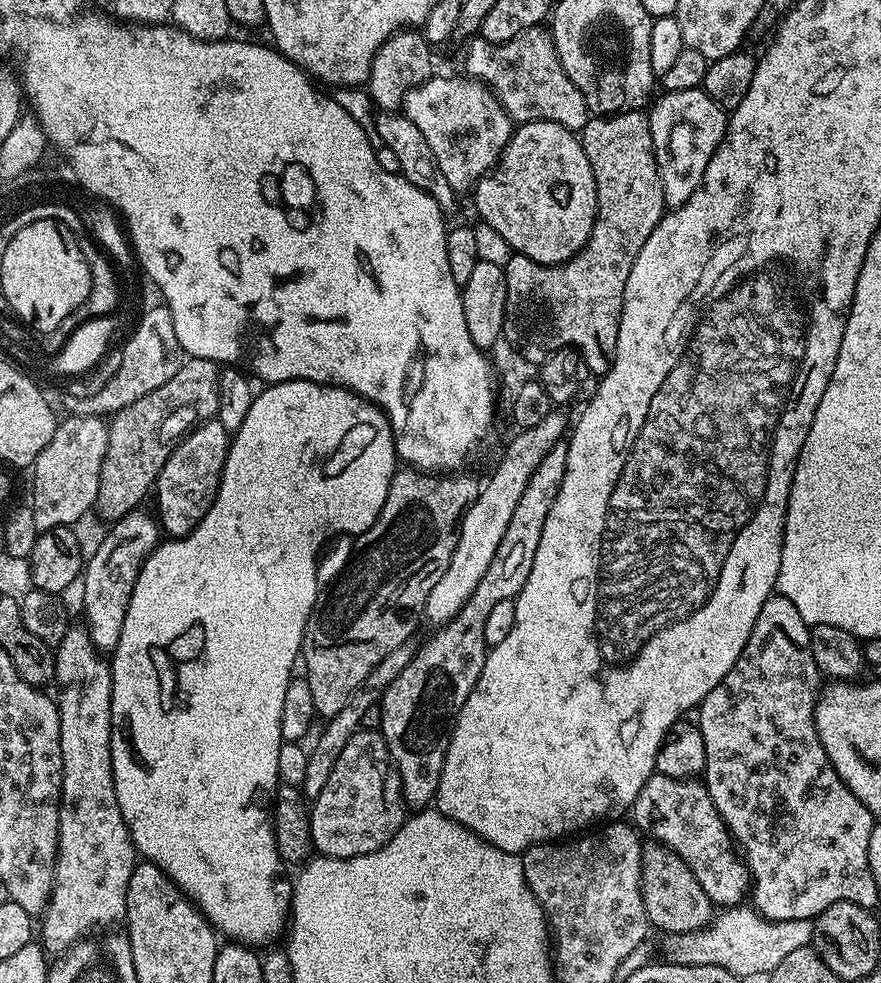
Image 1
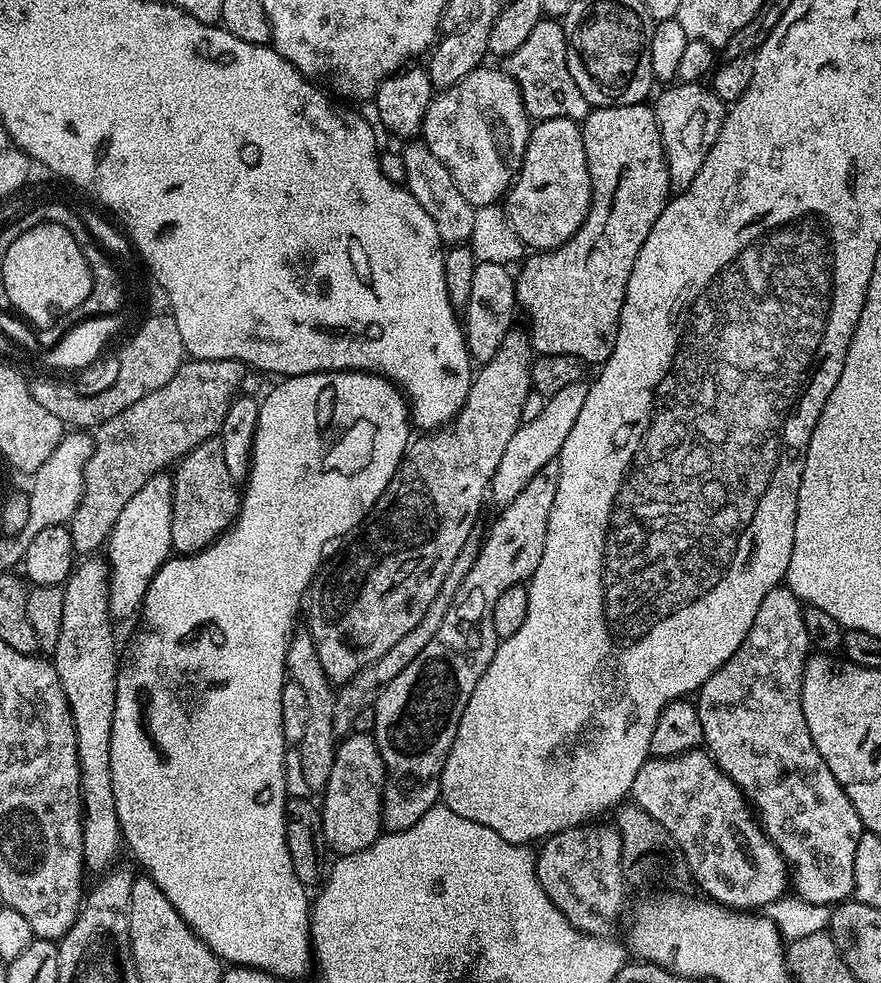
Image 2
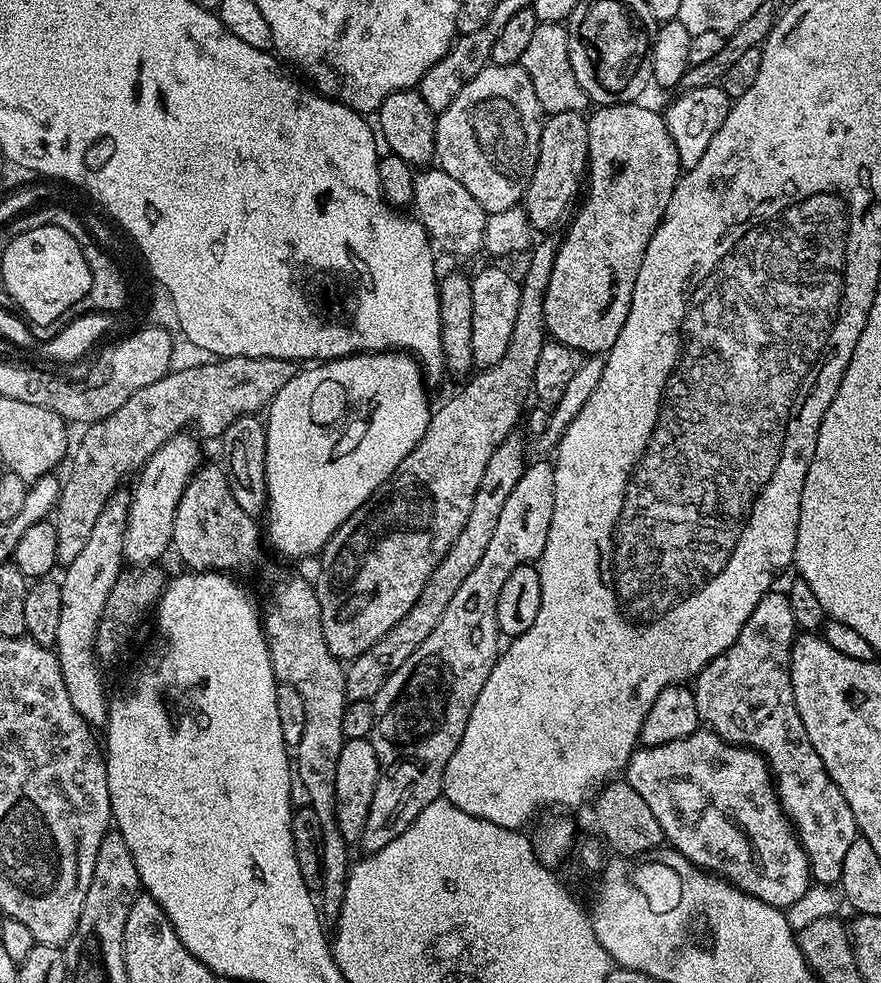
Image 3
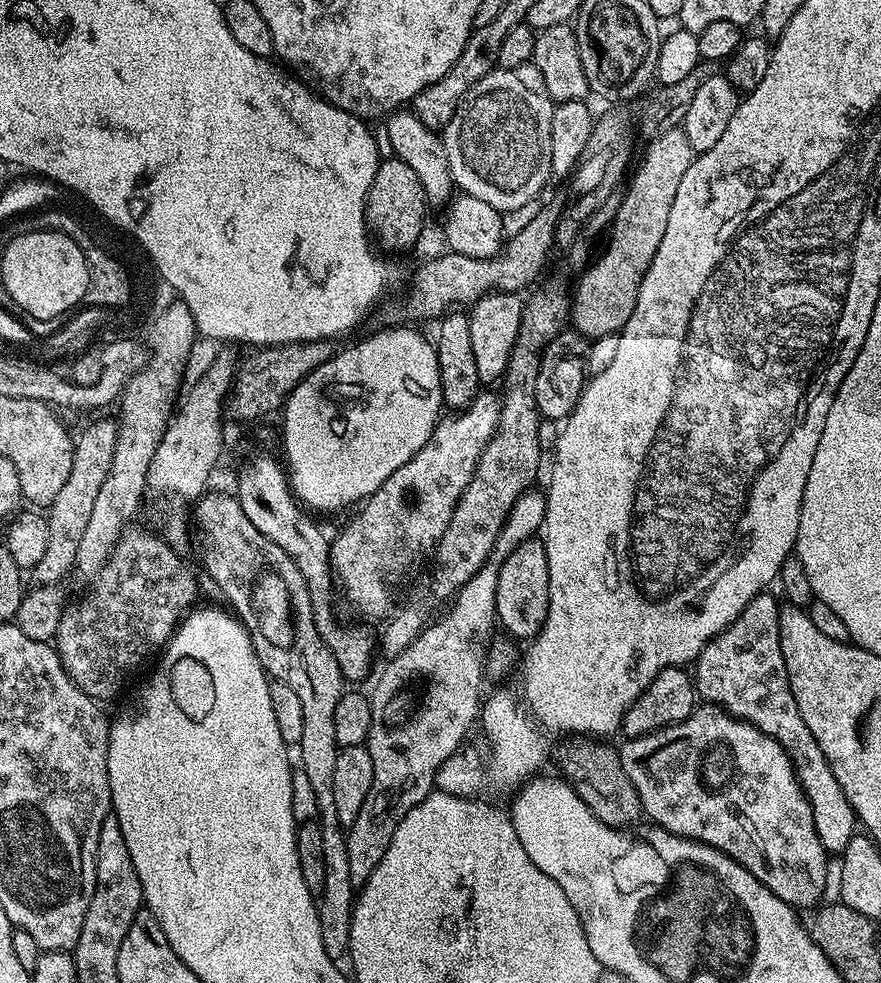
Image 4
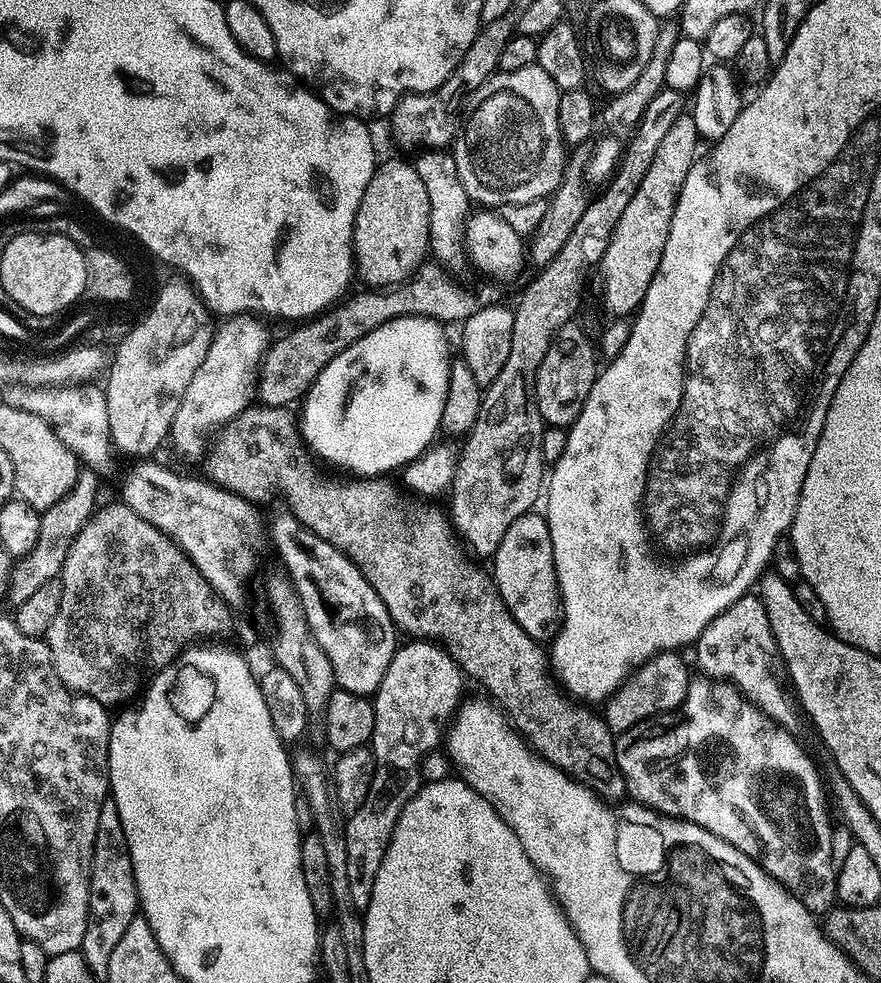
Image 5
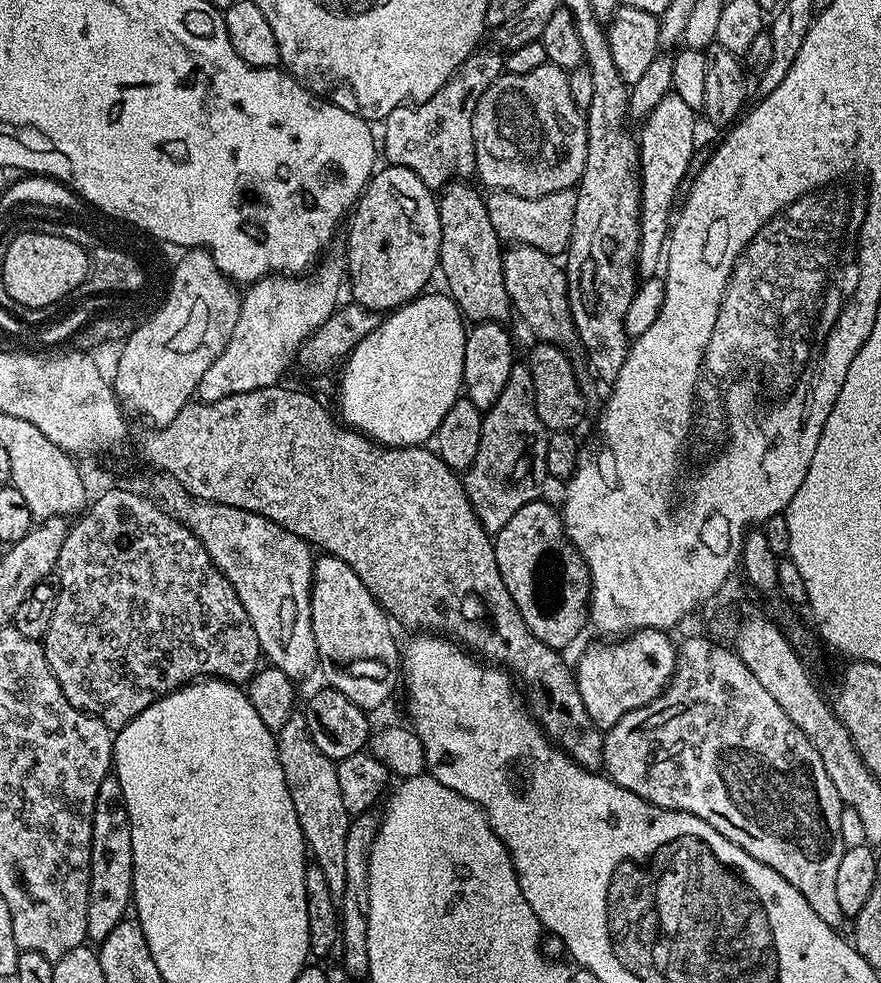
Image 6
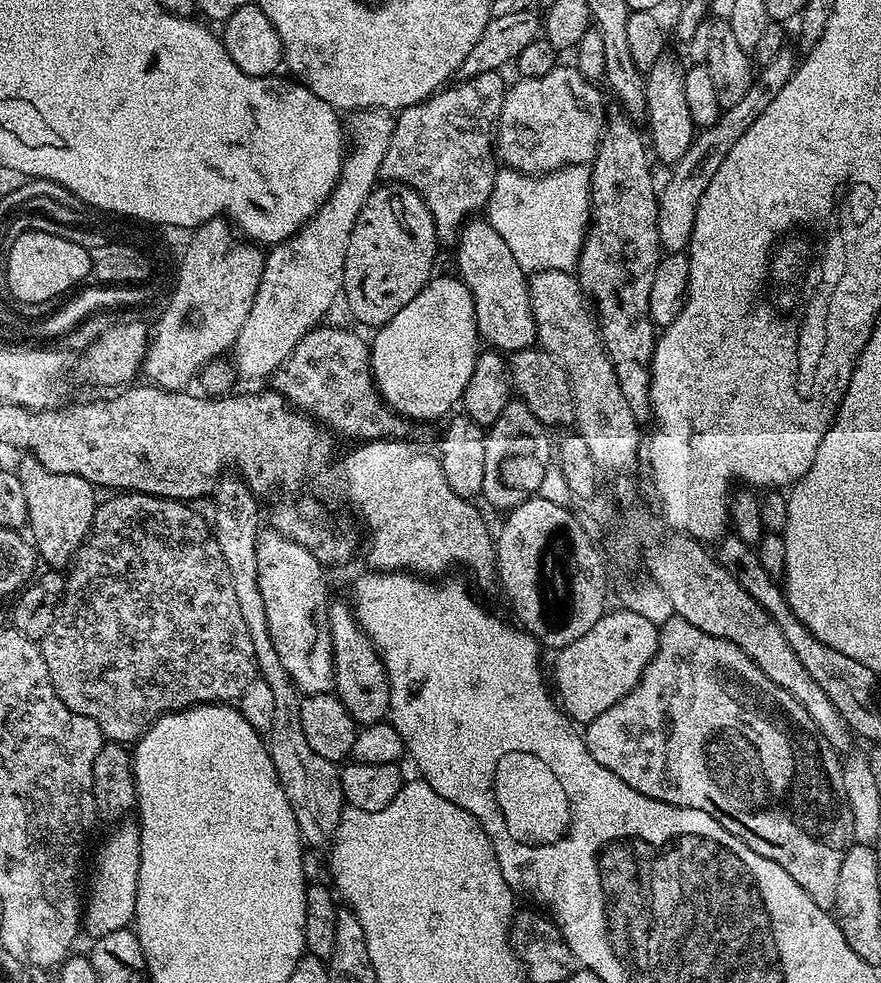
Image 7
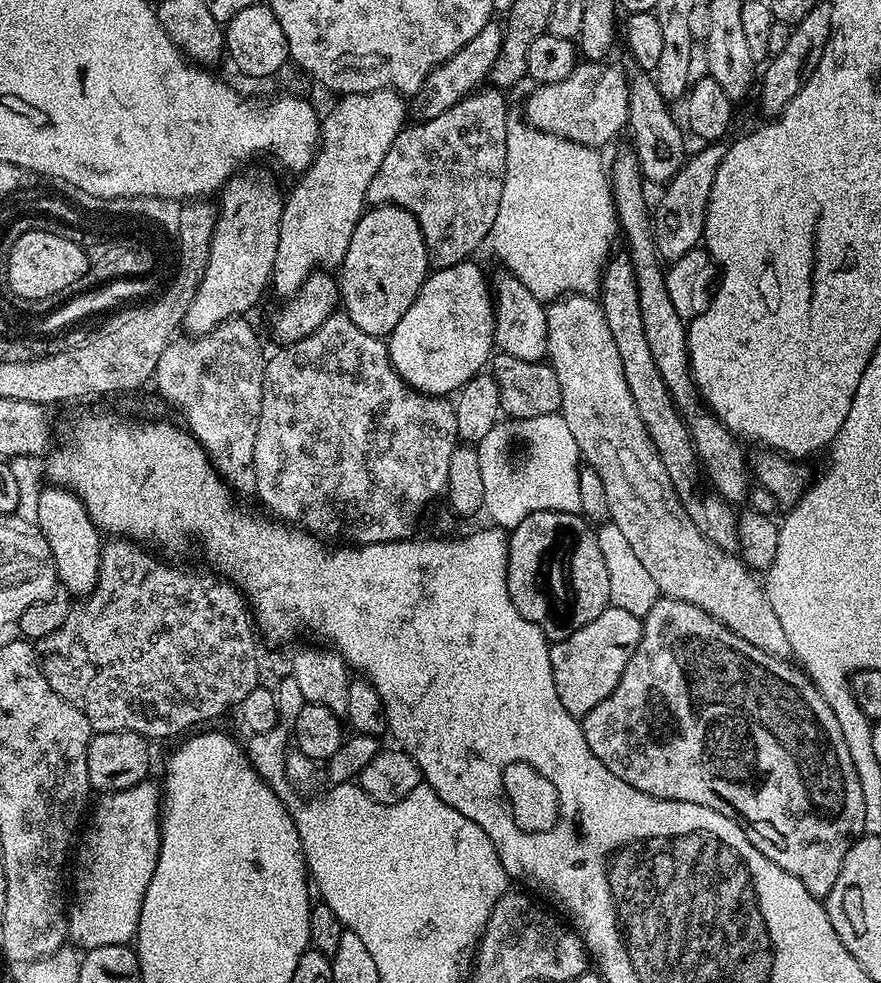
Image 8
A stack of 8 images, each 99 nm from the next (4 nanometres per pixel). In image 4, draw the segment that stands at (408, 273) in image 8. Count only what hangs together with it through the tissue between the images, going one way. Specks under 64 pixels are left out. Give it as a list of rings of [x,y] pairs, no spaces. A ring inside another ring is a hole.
[[[395,158],[381,159],[374,174],[374,182],[370,182],[368,204],[364,208],[364,218],[368,221],[371,235],[378,244],[380,239],[379,247],[410,247],[424,232],[424,204],[426,205],[424,187],[422,182],[418,182],[418,174],[414,174],[406,162]]]

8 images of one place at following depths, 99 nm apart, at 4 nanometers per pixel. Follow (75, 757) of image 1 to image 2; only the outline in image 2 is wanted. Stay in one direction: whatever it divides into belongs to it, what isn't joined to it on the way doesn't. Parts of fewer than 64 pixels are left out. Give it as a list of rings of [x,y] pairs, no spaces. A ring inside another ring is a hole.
[[[84,558],[73,567],[72,573],[68,575],[62,587],[64,589],[64,597],[62,598],[62,631],[58,633],[58,646],[54,646],[54,650],[50,654],[52,665],[56,667],[56,673],[60,679],[60,685],[64,691],[64,697],[68,703],[68,709],[72,715],[74,722],[74,730],[76,731],[76,741],[78,742],[78,762],[80,763],[80,799],[82,801],[82,819],[84,821],[84,867],[89,873],[96,872],[100,874],[105,871],[113,863],[112,860],[116,856],[116,851],[122,848],[122,837],[120,834],[120,823],[118,822],[118,814],[114,806],[114,786],[112,785],[112,767],[110,766],[110,738],[112,737],[112,727],[114,726],[114,702],[116,701],[116,674],[118,671],[118,656],[116,660],[116,640],[112,637],[112,627],[114,621],[108,615],[108,565],[100,558]]]

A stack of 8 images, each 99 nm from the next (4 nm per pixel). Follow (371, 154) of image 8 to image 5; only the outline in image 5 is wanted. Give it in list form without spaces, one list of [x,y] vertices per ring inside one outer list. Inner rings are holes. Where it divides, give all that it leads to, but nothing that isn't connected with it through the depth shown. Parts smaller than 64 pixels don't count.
[[[241,314],[225,319],[224,324],[215,329],[210,350],[206,358],[202,358],[202,366],[198,366],[194,378],[190,378],[190,386],[186,386],[186,394],[182,394],[182,406],[178,406],[178,414],[174,414],[172,431],[170,433],[171,443],[176,443],[176,448],[180,452],[185,452],[188,456],[199,457],[205,451],[204,435],[208,428],[219,429],[228,421],[233,420],[239,412],[246,409],[257,399],[258,396],[258,373],[262,367],[265,352],[270,347],[270,335],[268,328],[263,324],[263,319],[253,318],[248,314]]]

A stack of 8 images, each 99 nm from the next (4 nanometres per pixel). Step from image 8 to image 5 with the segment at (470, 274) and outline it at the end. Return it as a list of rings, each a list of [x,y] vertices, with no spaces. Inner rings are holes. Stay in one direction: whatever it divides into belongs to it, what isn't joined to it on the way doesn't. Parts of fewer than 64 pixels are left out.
[[[399,316],[378,326],[378,330],[370,330],[370,334],[358,338],[358,342],[354,342],[354,346],[346,346],[346,350],[342,350],[342,354],[338,354],[338,358],[334,358],[334,362],[330,362],[330,366],[326,366],[326,370],[322,370],[322,374],[318,374],[318,378],[312,383],[311,390],[302,401],[304,417],[301,415],[298,423],[304,442],[309,449],[321,461],[323,461],[322,459],[330,460],[334,464],[356,470],[357,475],[366,478],[380,478],[385,474],[392,474],[388,472],[394,471],[395,468],[403,469],[412,461],[419,460],[425,452],[429,451],[430,445],[433,443],[431,440],[441,431],[442,408],[446,403],[448,379],[451,376],[453,363],[450,357],[448,358],[448,336],[444,333],[444,328],[445,325],[441,321],[434,320],[430,316]]]

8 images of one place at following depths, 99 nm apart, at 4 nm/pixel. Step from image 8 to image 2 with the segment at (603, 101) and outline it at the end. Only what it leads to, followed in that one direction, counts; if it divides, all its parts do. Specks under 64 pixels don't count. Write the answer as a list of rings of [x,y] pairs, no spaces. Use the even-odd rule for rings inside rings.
[[[488,67],[474,69],[453,88],[433,95],[422,129],[423,143],[475,209],[497,203],[515,185],[530,131],[530,117],[518,86],[507,71]]]

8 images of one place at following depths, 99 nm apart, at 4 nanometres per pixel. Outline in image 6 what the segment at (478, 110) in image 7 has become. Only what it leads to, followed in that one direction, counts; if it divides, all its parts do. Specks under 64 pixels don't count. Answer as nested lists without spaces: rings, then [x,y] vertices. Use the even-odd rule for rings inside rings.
[[[477,50],[452,77],[430,98],[398,106],[384,117],[382,156],[388,164],[406,166],[414,170],[418,178],[433,190],[443,189],[445,184],[457,178],[471,177],[476,170],[472,111],[484,91],[504,72],[504,56],[499,51]]]

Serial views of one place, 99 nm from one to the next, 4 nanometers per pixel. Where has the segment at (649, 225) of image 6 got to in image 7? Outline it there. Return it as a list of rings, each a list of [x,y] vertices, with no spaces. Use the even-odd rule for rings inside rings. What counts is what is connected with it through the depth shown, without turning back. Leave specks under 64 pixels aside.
[[[665,54],[658,62],[654,62],[654,66],[646,74],[644,81],[646,106],[648,107],[646,113],[648,130],[646,129],[646,132],[650,137],[650,148],[655,159],[665,160],[668,166],[675,165],[676,161],[682,158],[682,154],[686,154],[694,135],[694,125],[686,103],[685,71],[685,65],[680,65],[671,54]]]

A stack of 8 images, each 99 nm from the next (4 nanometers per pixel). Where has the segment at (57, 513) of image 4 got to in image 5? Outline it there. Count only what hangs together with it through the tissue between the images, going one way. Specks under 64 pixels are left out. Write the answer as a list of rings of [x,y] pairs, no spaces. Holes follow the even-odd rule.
[[[81,471],[72,489],[61,500],[54,502],[54,506],[40,513],[38,542],[34,542],[34,550],[30,550],[30,554],[19,557],[13,563],[12,573],[8,576],[6,600],[10,602],[9,605],[15,606],[26,602],[26,598],[31,598],[38,589],[46,586],[46,582],[59,577],[62,566],[66,562],[66,554],[70,554],[70,546],[74,546],[74,538],[78,538],[82,526],[98,507],[96,476],[95,471]]]

